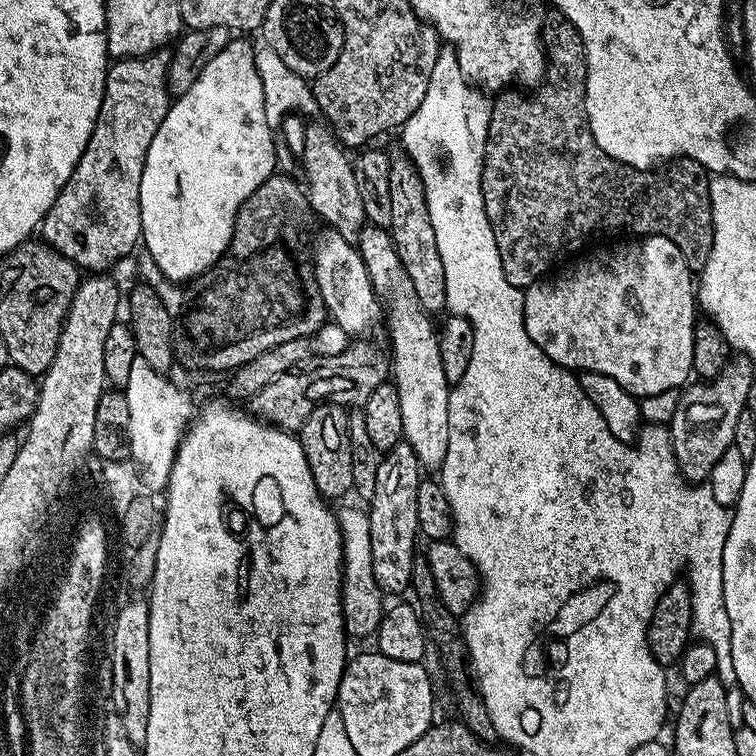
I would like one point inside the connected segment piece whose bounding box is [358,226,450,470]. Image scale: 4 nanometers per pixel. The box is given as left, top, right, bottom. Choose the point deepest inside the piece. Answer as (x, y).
(415, 366)

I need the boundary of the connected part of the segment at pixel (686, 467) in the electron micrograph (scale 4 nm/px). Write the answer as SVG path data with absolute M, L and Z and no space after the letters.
M732 358L715 378L707 382L689 383L679 393L676 409L670 421L668 433L672 439L674 458L680 473L689 482L707 481L714 470L714 462L734 445L734 430L738 430L738 418L748 407L753 361L748 358Z

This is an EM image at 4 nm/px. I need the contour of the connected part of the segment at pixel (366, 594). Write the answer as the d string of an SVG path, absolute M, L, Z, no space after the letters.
M346 506L337 511L340 533L343 534L343 582L341 584L341 600L343 602L344 631L347 637L373 637L383 618L384 593L374 578L373 559L370 551L370 522L363 509Z

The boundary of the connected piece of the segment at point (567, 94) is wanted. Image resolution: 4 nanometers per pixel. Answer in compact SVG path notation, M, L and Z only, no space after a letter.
M575 29L567 31L548 38L544 79L533 91L537 91L533 96L523 96L520 90L505 90L490 104L492 113L480 185L486 218L490 218L494 230L494 242L502 258L506 282L521 290L528 289L537 280L547 277L567 252L579 253L579 248L590 243L595 236L670 238L670 242L682 250L682 258L686 258L693 273L699 274L714 246L710 174L698 162L683 158L669 163L668 172L660 172L664 170L634 168L607 156L594 142L584 109L584 83L588 69L584 65L584 45Z

